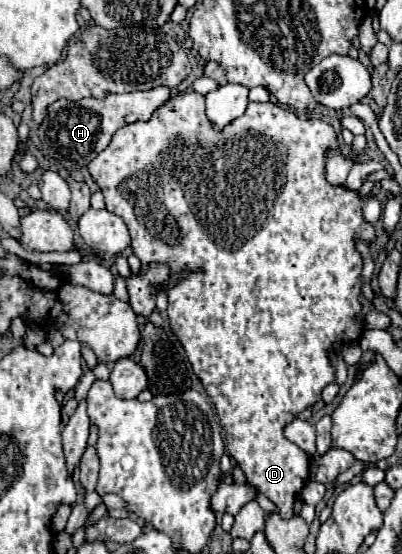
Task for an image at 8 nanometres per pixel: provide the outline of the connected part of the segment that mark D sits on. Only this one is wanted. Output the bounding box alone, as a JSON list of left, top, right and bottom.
[87,91,375,519]

